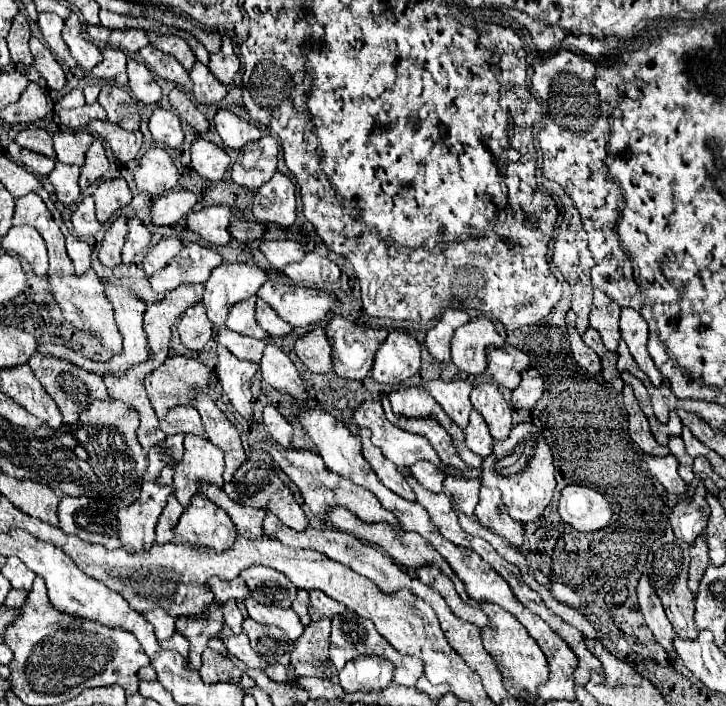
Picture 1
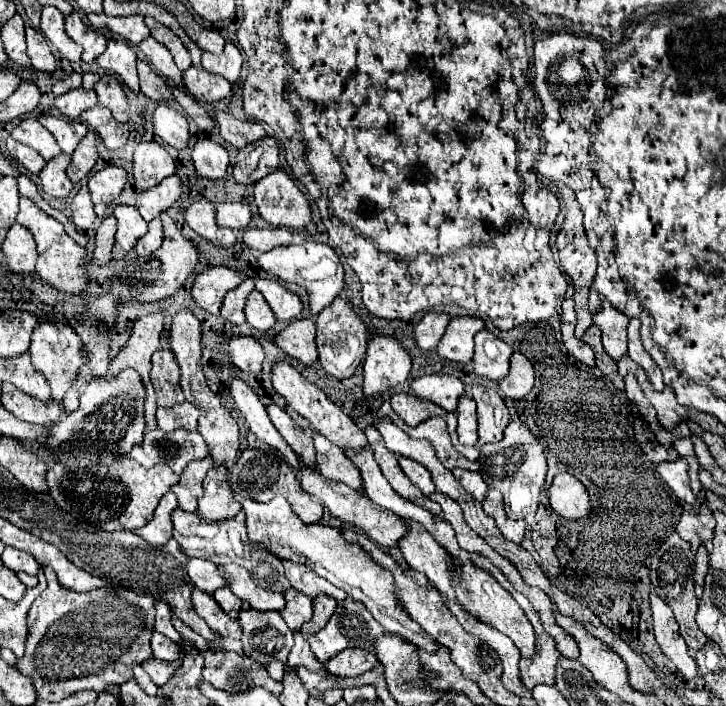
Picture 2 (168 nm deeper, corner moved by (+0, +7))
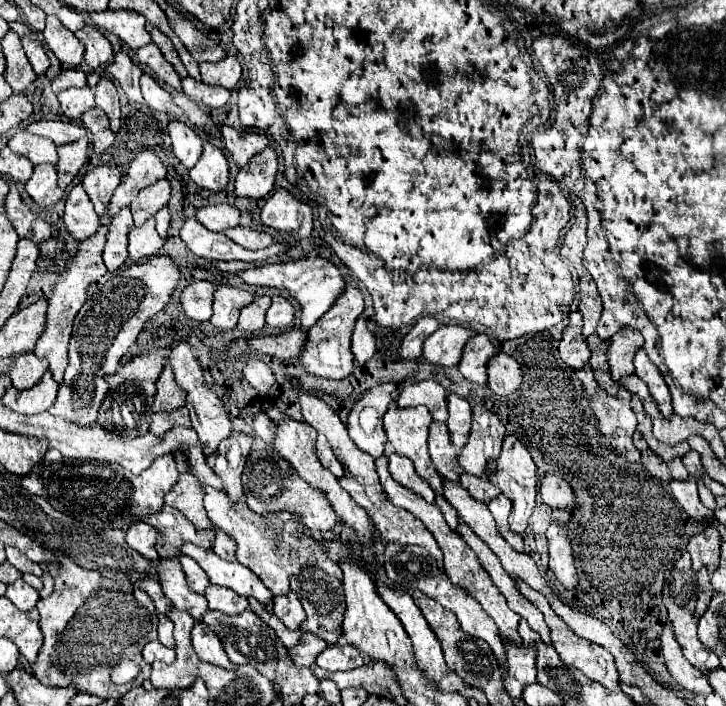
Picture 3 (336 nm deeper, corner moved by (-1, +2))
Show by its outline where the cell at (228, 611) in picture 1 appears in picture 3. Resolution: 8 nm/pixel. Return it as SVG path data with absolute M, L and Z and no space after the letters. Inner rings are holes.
M210 585L204 591L204 597L208 601L210 609L222 611L226 615L238 615L248 607L246 597L238 595L236 591L230 591L228 587L218 587L218 585Z

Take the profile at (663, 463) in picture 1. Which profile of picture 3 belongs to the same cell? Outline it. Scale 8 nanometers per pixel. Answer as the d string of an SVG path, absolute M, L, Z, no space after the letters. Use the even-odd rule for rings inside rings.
M688 477L688 481L672 481L670 489L672 489L672 495L682 505L682 509L688 513L690 519L694 519L698 523L702 523L706 519L708 509L698 499L698 489L696 489L694 477Z

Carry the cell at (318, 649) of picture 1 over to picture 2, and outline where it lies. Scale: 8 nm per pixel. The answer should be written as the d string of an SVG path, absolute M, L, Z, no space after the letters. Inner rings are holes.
M319 596L319 598L315 598L315 600L313 600L313 618L311 618L309 626L303 630L303 636L307 638L307 636L311 636L313 632L321 630L321 628L329 622L329 618L331 618L335 606L337 606L337 600L329 598L329 596Z

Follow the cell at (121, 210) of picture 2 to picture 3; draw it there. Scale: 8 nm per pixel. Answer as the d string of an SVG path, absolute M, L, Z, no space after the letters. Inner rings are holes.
M124 207L108 225L108 241L104 247L104 263L108 271L116 271L128 259L128 231L132 229L132 213Z

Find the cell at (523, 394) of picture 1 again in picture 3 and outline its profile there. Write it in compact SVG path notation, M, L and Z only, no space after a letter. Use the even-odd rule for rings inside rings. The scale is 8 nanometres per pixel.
M496 353L494 357L490 357L488 361L488 387L496 393L496 395L510 395L514 393L522 383L522 371L516 363L516 359L512 359L506 353Z

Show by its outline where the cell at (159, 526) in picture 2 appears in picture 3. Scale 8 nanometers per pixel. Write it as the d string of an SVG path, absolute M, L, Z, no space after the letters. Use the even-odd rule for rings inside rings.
M134 523L128 531L126 531L126 543L130 549L134 549L136 553L140 553L142 557L154 561L158 559L158 553L154 549L158 531L154 527L148 527L146 523Z

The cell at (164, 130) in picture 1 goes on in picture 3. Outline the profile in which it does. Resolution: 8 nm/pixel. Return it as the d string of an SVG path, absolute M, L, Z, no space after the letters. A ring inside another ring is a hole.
M172 121L168 125L168 133L172 137L175 156L182 161L186 169L192 169L202 155L202 139L190 125L182 121Z

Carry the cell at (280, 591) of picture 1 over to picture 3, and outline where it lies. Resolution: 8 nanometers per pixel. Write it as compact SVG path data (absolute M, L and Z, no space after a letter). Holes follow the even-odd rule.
M164 505L158 513L148 515L142 521L158 531L156 547L158 547L160 557L180 557L178 547L184 541L198 543L200 547L206 547L206 549L210 549L212 541L214 541L214 533L212 531L196 529L182 513L178 513L170 505Z

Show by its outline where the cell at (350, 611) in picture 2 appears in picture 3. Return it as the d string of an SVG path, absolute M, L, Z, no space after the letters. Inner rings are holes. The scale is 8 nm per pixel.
M302 633L298 645L294 645L294 647L288 649L288 657L290 657L292 663L298 665L298 667L310 667L310 665L314 665L318 653L320 653L322 649L326 649L326 647L328 647L326 641L320 641L316 635Z

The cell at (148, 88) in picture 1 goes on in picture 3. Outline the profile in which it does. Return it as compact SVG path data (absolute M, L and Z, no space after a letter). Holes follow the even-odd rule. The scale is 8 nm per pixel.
M142 75L140 79L140 85L142 85L142 95L144 95L144 101L156 109L156 111L166 111L166 113L172 113L172 115L178 115L180 113L180 107L174 105L172 101L172 95L162 87L158 85L150 75Z

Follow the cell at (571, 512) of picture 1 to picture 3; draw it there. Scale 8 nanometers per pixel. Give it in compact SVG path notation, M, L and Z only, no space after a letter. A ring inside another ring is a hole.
M548 473L540 479L540 495L542 495L542 501L552 509L574 507L572 487L554 473Z

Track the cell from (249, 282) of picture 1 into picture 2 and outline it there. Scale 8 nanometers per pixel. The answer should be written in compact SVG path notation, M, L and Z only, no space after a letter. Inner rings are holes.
M227 266L207 268L195 278L195 284L191 288L193 300L197 302L197 306L207 310L209 314L219 314L225 294L233 290L235 286L239 286L245 278L249 276L235 268L227 268Z

